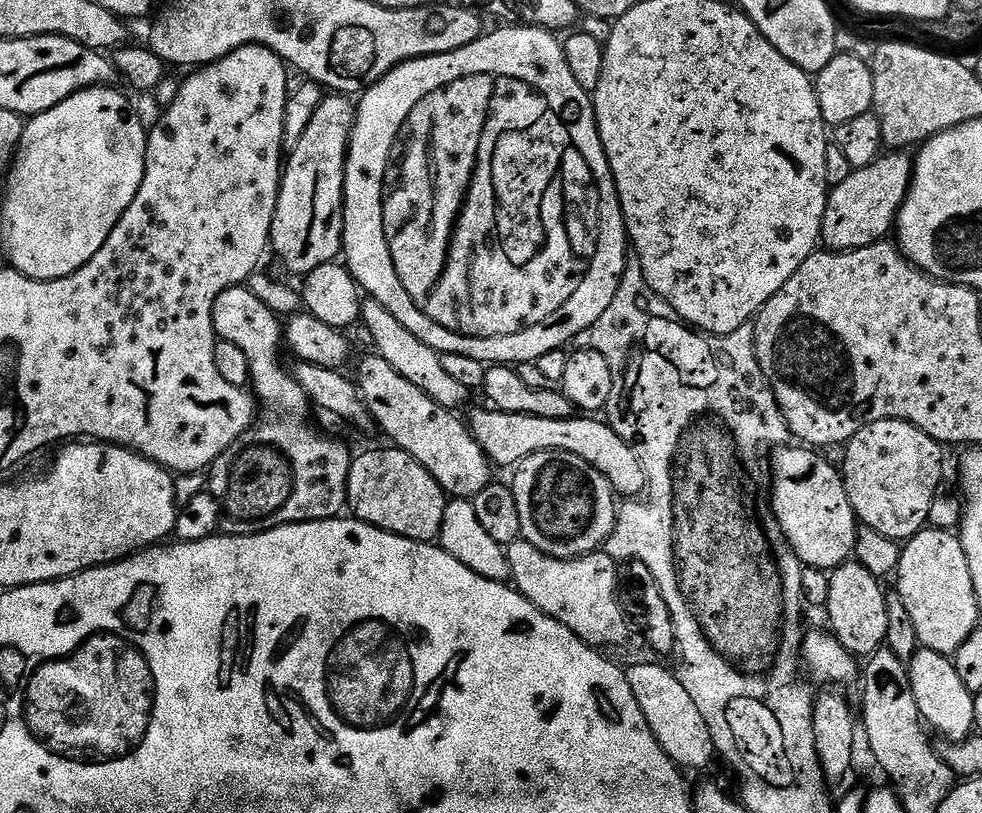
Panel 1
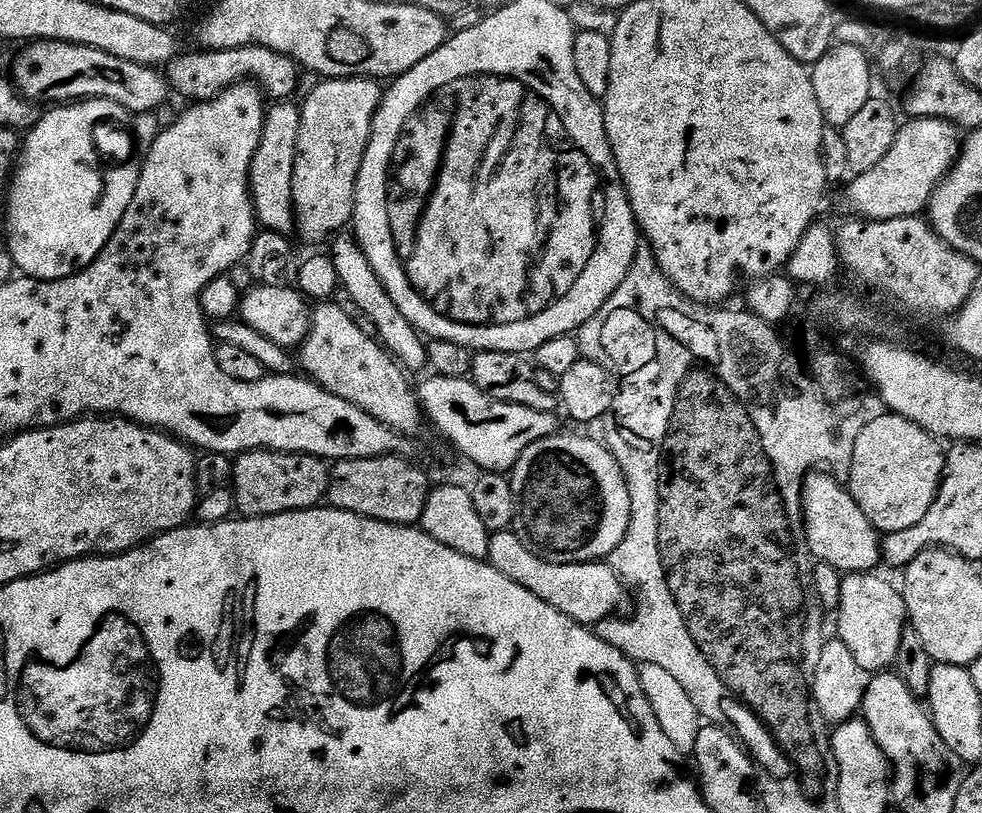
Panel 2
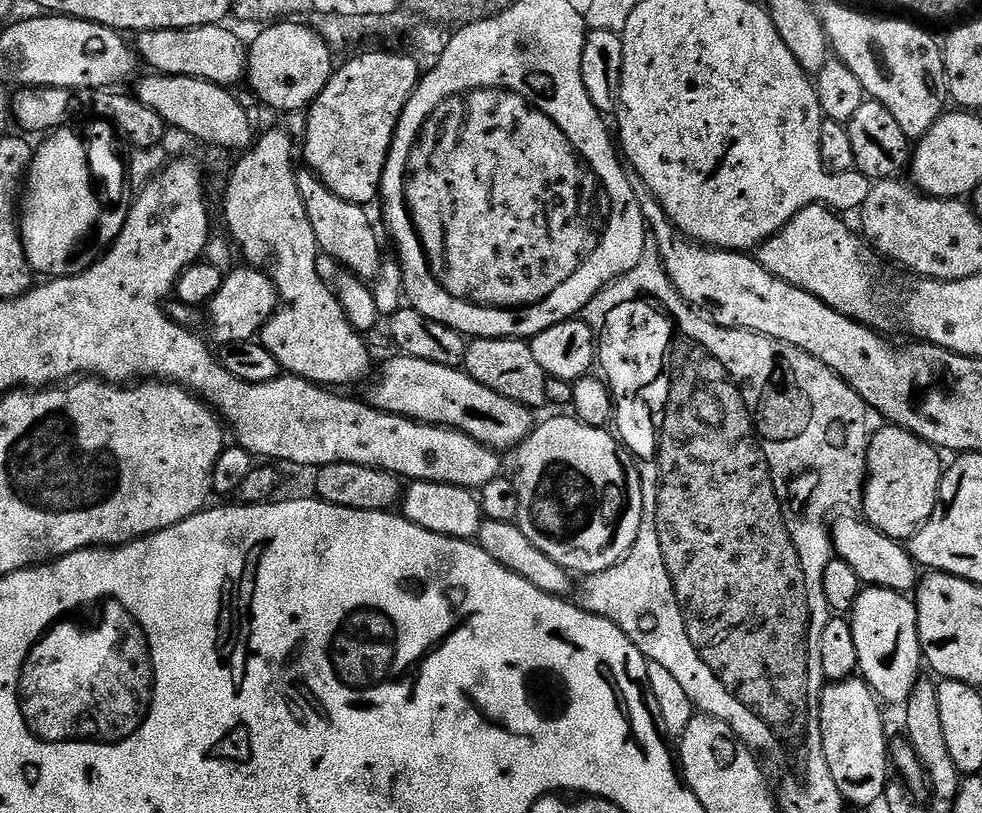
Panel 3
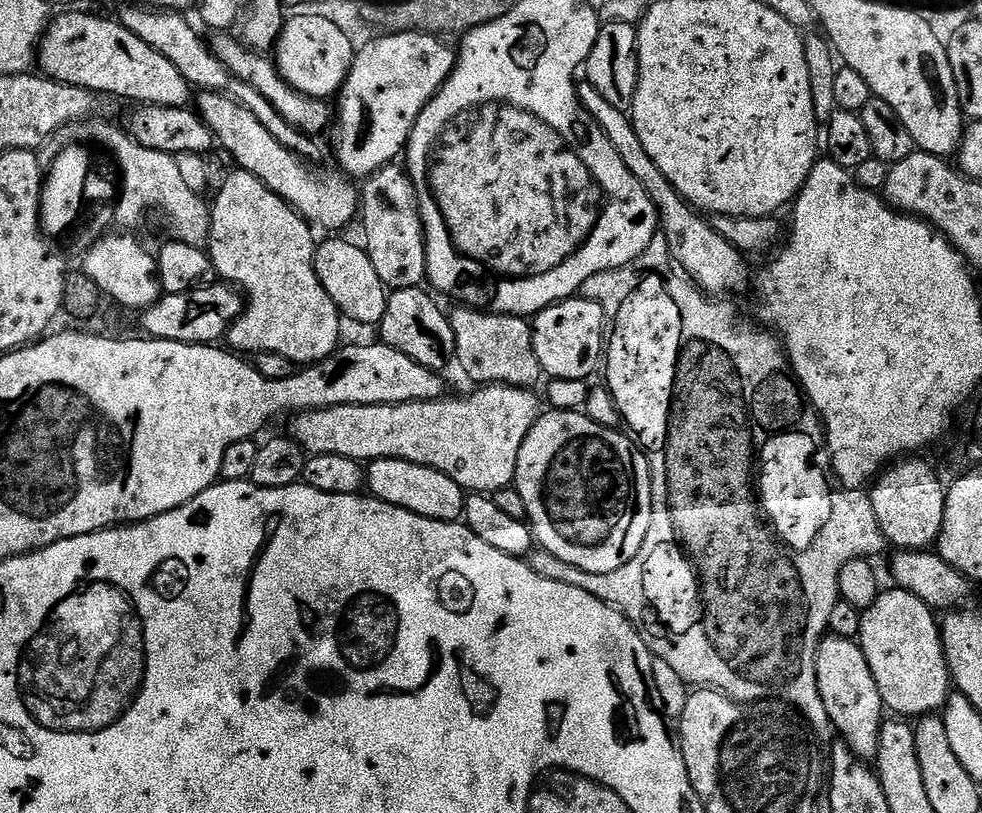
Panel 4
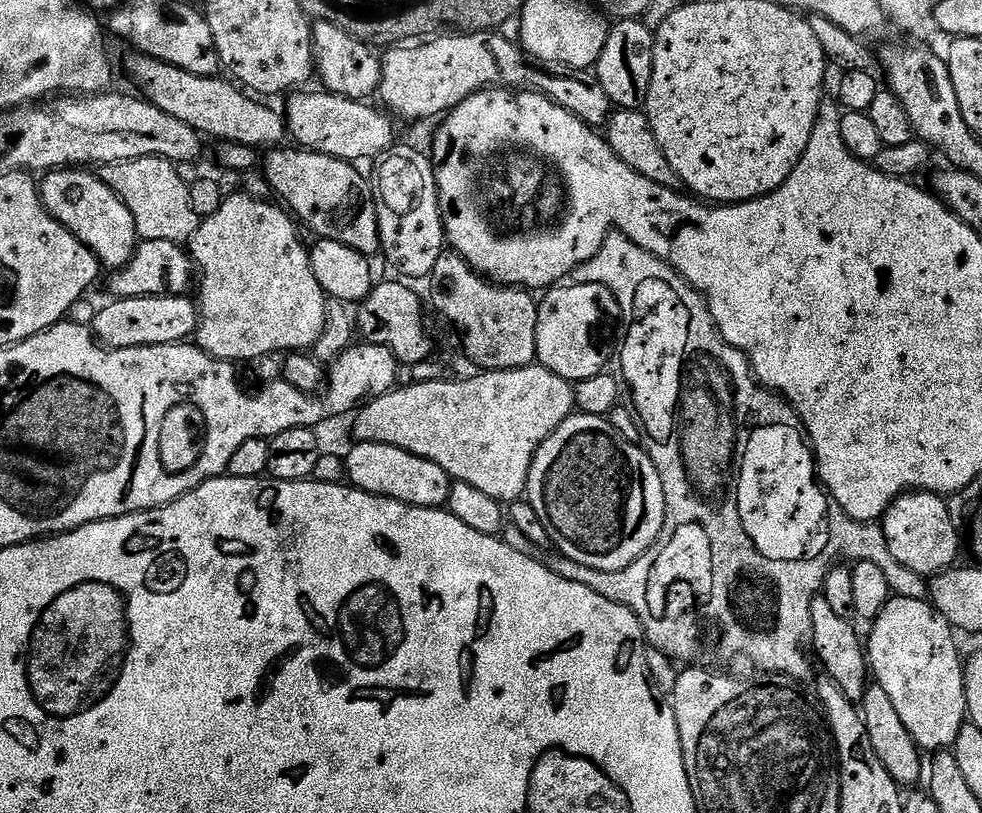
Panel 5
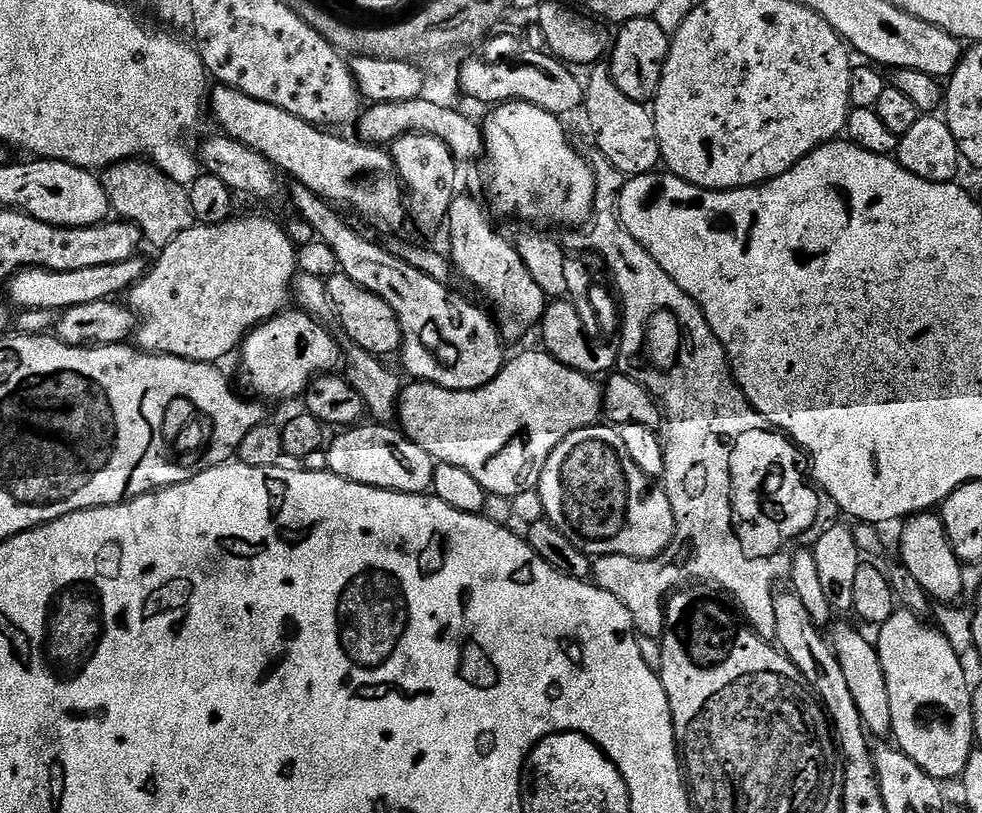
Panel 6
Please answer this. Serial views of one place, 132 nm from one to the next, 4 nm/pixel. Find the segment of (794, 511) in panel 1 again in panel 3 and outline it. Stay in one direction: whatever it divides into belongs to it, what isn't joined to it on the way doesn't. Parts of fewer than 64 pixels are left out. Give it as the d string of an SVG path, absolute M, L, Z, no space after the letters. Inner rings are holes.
M859 515L856 516L844 516L837 524L835 521L831 525L835 555L854 566L854 570L860 575L861 585L911 593L918 583L918 565L908 553L907 547L901 541L892 540L886 534L882 534Z

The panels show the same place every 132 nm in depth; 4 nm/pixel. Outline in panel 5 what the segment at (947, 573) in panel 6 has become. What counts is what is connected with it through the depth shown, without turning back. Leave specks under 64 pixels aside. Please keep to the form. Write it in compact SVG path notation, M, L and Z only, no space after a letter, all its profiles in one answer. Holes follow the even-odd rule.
M905 491L885 510L882 517L882 527L886 534L886 546L890 546L890 554L906 566L906 570L914 570L914 574L931 578L939 572L947 572L957 563L956 555L960 552L960 540L956 537L956 524L952 521L952 512L943 495L934 492Z

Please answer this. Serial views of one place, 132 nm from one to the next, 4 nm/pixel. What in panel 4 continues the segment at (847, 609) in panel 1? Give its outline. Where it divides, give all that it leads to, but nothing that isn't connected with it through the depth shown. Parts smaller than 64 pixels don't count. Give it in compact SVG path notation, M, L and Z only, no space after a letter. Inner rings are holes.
M889 588L889 592L888 589L881 591L880 597L870 607L863 609L858 635L870 674L874 674L874 682L878 682L878 694L882 694L885 709L900 718L919 718L939 713L950 695L948 659L944 656L944 644L940 641L940 624L932 617L935 616L933 609L926 602L914 598L914 594L904 588Z

